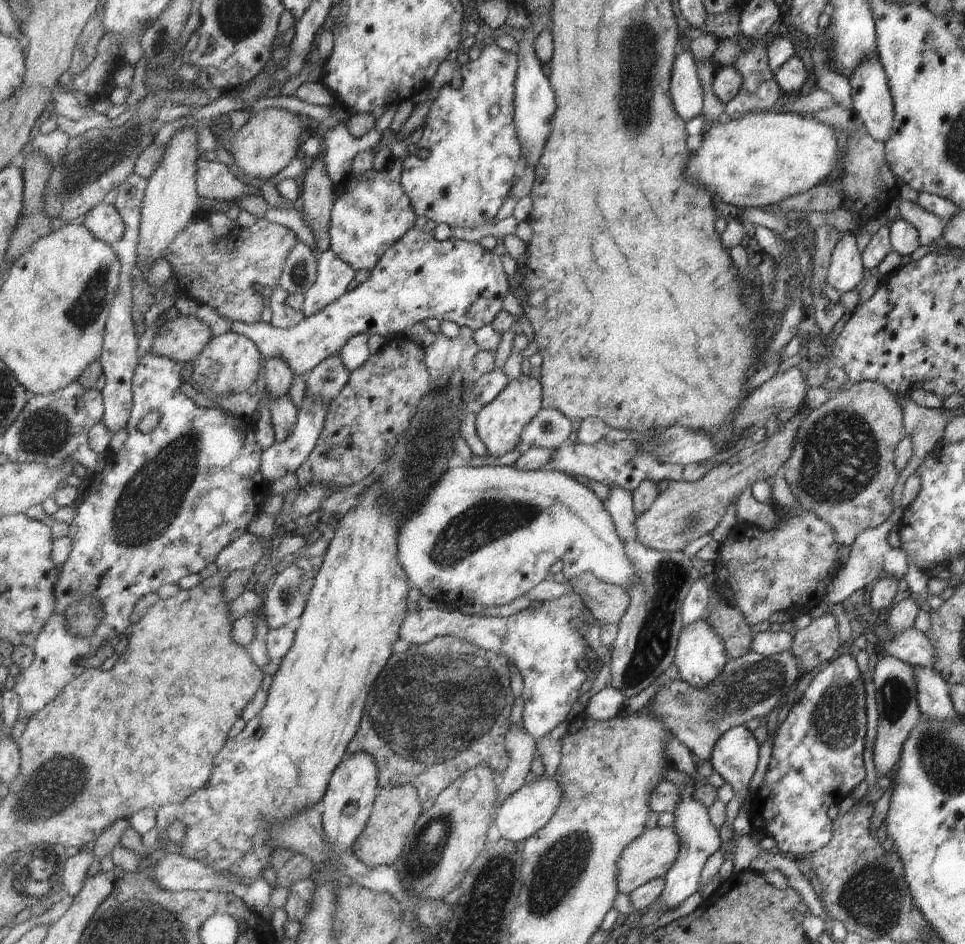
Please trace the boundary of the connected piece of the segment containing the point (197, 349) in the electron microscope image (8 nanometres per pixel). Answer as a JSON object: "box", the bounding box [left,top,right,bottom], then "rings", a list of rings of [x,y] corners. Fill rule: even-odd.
{"box":[151,316,213,362],"rings":[[[179,316],[165,321],[157,329],[151,350],[154,356],[177,362],[195,362],[213,338],[209,326],[199,318]]]}

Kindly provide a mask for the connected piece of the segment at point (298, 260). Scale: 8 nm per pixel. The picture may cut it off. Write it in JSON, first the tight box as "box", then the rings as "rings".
{"box":[279,241,318,295],"rings":[[[298,241],[287,260],[279,286],[290,295],[307,295],[318,278],[317,252]]]}

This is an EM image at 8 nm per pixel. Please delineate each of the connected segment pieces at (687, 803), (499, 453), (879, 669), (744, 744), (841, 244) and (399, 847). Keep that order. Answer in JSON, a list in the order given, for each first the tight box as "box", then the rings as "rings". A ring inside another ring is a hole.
[{"box":[657,784,721,910],"rings":[[[695,784],[690,786],[680,787],[680,794],[682,796],[680,804],[678,805],[675,814],[675,822],[673,827],[679,834],[682,849],[675,865],[668,871],[664,877],[666,881],[666,890],[663,890],[662,896],[659,898],[657,904],[661,904],[668,910],[675,910],[679,908],[689,896],[693,896],[695,892],[699,891],[699,880],[701,880],[701,870],[703,870],[703,862],[707,860],[707,856],[711,856],[713,852],[717,851],[721,846],[720,839],[716,828],[710,823],[707,816],[707,810],[695,798],[694,790]]]},{"box":[476,374,544,459],"rings":[[[524,374],[521,378],[511,381],[496,400],[481,409],[476,416],[476,433],[488,454],[499,459],[519,447],[523,432],[544,408],[543,396],[541,382]]]},{"box":[872,656,922,776],"rings":[[[878,656],[878,662],[872,670],[872,681],[875,687],[875,703],[877,704],[877,736],[873,746],[873,764],[878,776],[890,775],[891,767],[897,763],[899,754],[911,733],[915,722],[922,716],[916,700],[916,681],[909,664],[894,657]]]},{"box":[708,725,760,807],"rings":[[[740,725],[727,730],[726,733],[718,739],[717,744],[714,746],[714,751],[708,759],[712,770],[717,772],[725,783],[729,784],[735,798],[741,801],[740,807],[748,794],[749,780],[751,780],[751,776],[753,776],[753,772],[755,772],[755,766],[757,766],[757,760],[759,760],[759,758],[757,758],[757,756],[759,756],[757,748],[759,747],[760,746],[757,746],[755,738],[753,738],[752,732],[745,730],[743,725]]]},{"box":[826,232,864,295],"rings":[[[846,232],[845,235],[841,235],[831,252],[826,284],[842,295],[855,289],[864,271],[860,253],[856,248],[855,236]]]},{"box":[353,785,424,867],"rings":[[[411,785],[379,788],[373,814],[366,830],[354,845],[353,853],[364,864],[371,867],[393,866],[402,859],[411,834],[424,812],[418,798],[418,791]]]}]

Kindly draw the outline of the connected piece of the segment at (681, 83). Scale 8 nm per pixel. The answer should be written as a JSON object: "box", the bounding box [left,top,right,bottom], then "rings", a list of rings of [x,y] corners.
{"box":[670,50,703,122],"rings":[[[690,50],[679,51],[670,90],[675,109],[685,121],[689,122],[700,116],[703,110],[703,88]]]}

